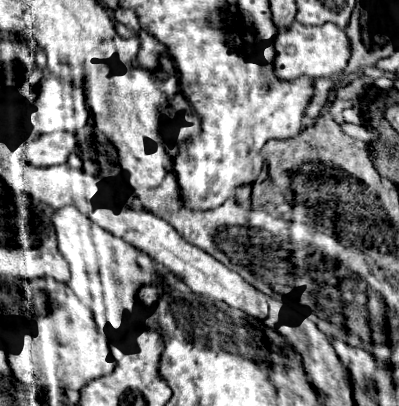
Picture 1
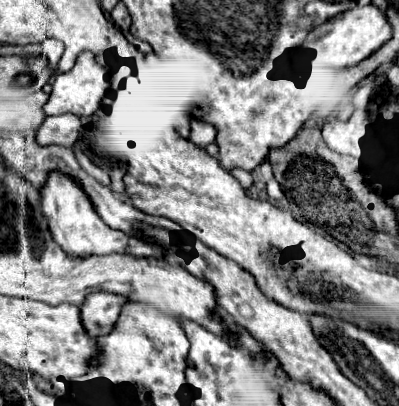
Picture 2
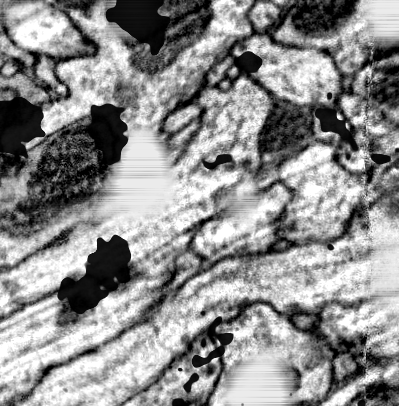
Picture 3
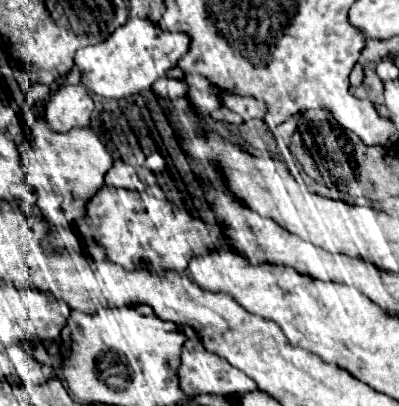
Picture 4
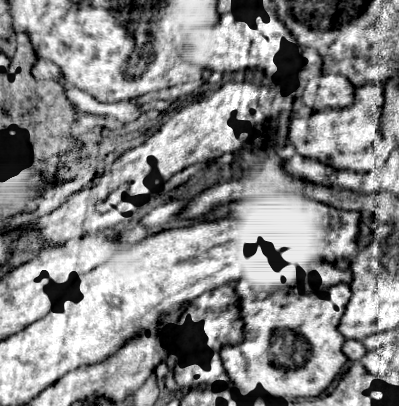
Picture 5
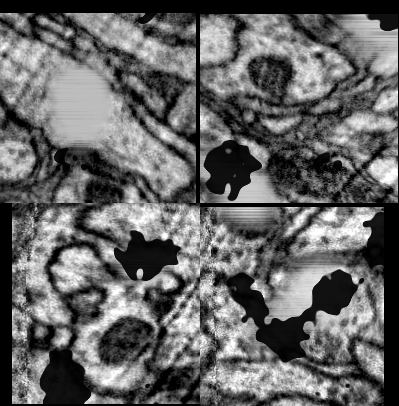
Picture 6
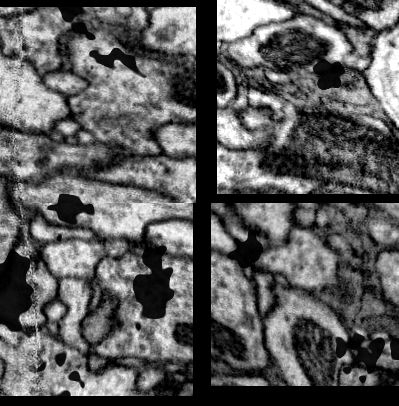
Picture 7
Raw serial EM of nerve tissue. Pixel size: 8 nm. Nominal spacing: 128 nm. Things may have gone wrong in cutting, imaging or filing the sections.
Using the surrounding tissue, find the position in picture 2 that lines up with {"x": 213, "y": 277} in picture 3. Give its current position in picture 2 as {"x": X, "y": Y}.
{"x": 186, "y": 277}

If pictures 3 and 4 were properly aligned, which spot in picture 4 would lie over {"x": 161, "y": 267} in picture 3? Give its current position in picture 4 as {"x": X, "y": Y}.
{"x": 238, "y": 274}

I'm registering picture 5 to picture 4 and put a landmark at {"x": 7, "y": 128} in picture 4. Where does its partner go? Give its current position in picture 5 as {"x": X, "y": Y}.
{"x": 395, "y": 125}

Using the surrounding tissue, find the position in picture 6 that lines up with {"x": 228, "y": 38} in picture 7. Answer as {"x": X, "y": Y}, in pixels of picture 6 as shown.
{"x": 212, "y": 56}

